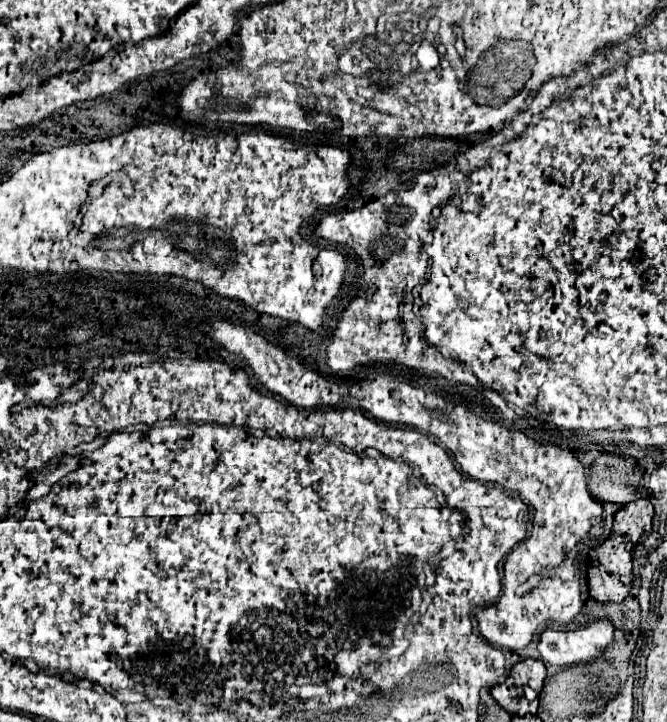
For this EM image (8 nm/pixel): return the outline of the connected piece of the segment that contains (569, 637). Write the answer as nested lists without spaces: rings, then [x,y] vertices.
[[[600,620],[578,630],[546,630],[540,634],[538,650],[544,662],[550,662],[554,666],[572,666],[596,660],[612,640],[614,624],[610,620]]]

